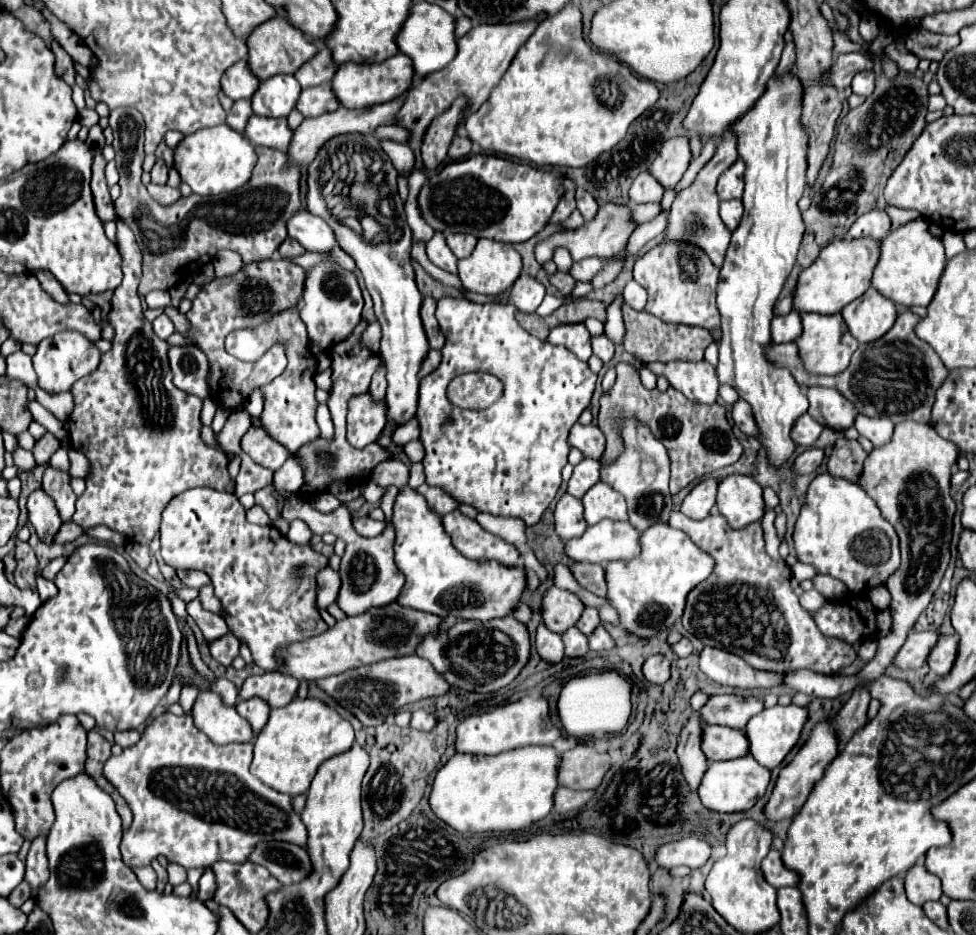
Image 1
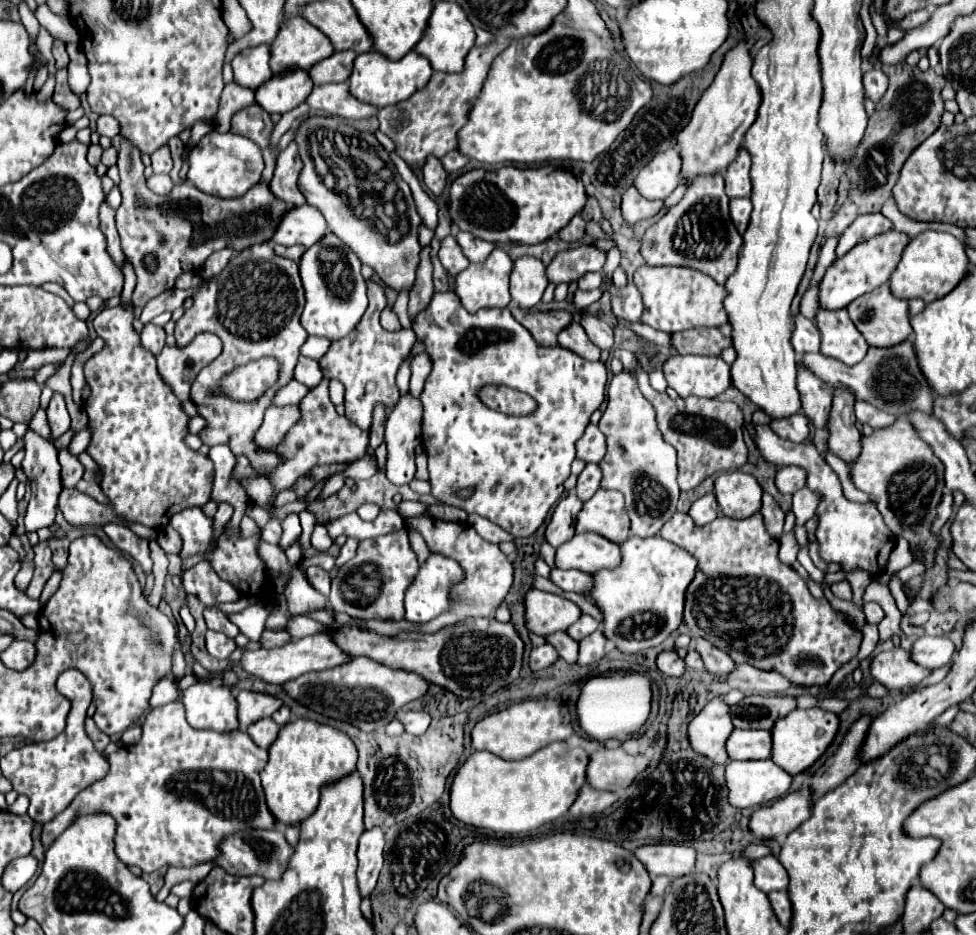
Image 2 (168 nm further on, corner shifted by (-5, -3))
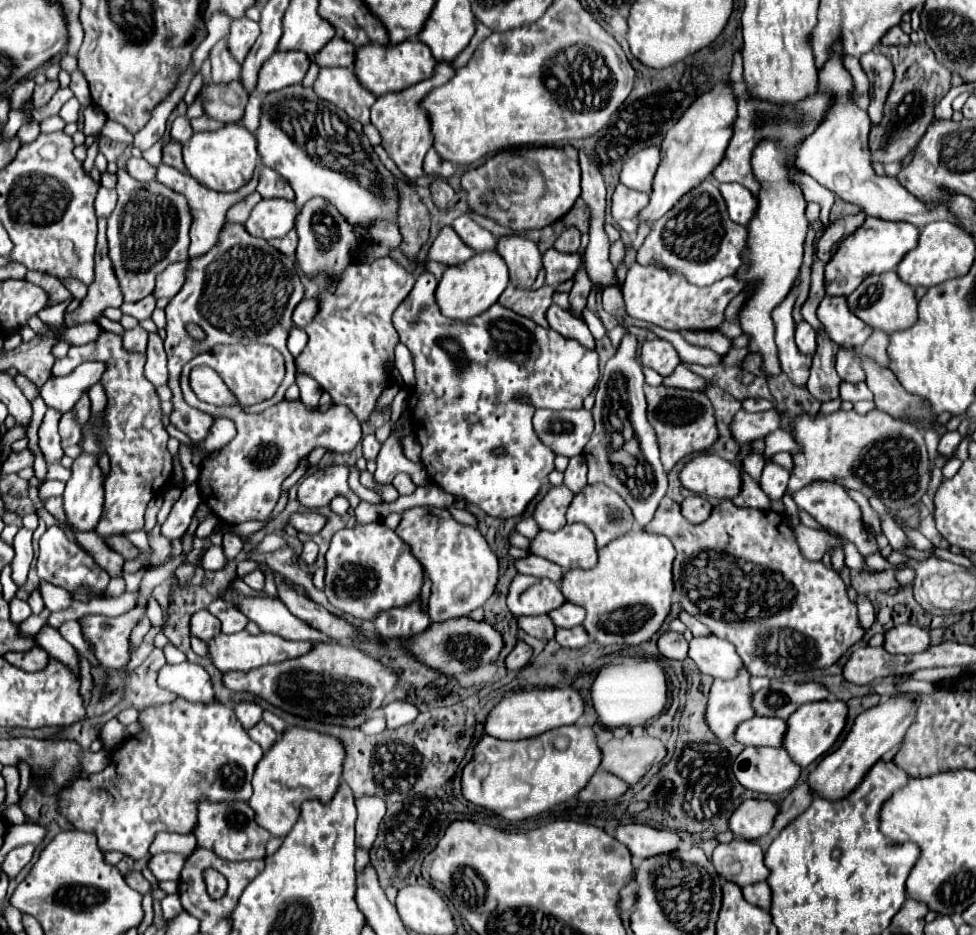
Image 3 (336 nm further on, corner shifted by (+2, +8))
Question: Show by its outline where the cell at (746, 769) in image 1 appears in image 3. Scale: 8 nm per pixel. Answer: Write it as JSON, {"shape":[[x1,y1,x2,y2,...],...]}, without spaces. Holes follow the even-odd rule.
{"shape":[[747,746,733,762,735,778,749,790,763,794,789,792,799,776,801,766,791,760,785,748]]}

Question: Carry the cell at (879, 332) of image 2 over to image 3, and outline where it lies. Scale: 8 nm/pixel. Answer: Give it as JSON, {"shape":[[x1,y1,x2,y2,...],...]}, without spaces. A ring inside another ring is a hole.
{"shape":[[885,272,879,276,869,276,861,282,861,286,857,290,853,290,849,296,849,308,851,312,855,312,863,322,867,322,869,326,883,330,885,334,893,334,897,330,905,330,911,328,917,322,917,298,915,298,915,290,913,286,905,284,897,272]]}

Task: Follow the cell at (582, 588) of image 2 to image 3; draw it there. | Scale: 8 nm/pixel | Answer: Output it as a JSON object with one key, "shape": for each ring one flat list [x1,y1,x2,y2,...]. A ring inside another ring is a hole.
{"shape":[[527,554,525,558,515,560,515,568,517,568,519,574,529,574,529,576,537,576,537,578,549,578,555,584,559,584,561,576,563,576,563,568,557,568,557,564,553,564,553,562,545,560,545,558,533,556,533,554]]}

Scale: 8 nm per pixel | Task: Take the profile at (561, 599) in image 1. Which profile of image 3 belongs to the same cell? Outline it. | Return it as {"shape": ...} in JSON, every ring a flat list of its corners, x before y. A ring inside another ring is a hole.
{"shape":[[517,574,509,584,507,592,507,608,521,616,537,616,549,614,553,608,559,608,565,602,559,586,545,578,533,578]]}

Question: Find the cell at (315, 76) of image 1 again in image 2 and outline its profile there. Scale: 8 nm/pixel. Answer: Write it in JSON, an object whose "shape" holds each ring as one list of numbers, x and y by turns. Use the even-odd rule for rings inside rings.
{"shape":[[340,51,340,53,332,53,330,57,326,57,320,63,316,63,308,71,312,81,314,81,314,85,344,83,352,73,354,57,356,57,354,51]]}

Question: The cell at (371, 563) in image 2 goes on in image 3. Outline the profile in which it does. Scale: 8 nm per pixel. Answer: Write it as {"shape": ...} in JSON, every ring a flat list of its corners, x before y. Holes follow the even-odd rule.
{"shape":[[383,522,361,524,335,532,331,548,325,554,325,592,329,602,341,612,359,618,375,620,383,610,397,606,409,606,417,602,423,586,423,568,411,554,409,546,397,538],[391,548,391,550,389,550],[361,566,361,568,359,568]]}

